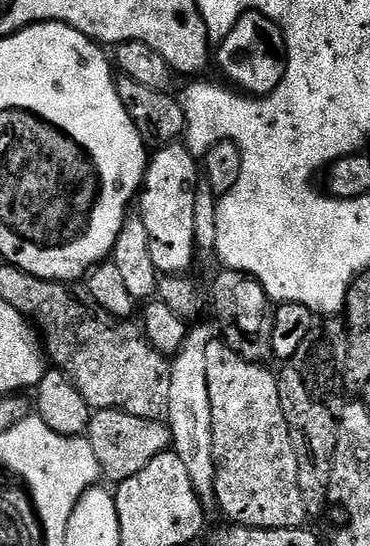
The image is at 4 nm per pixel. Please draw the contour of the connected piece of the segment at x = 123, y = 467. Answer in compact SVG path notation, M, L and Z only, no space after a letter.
M123 410L93 411L85 437L92 444L92 452L96 452L96 464L100 464L102 478L111 484L128 480L136 476L136 472L144 472L156 456L167 453L172 446L170 428L165 421L144 420Z

